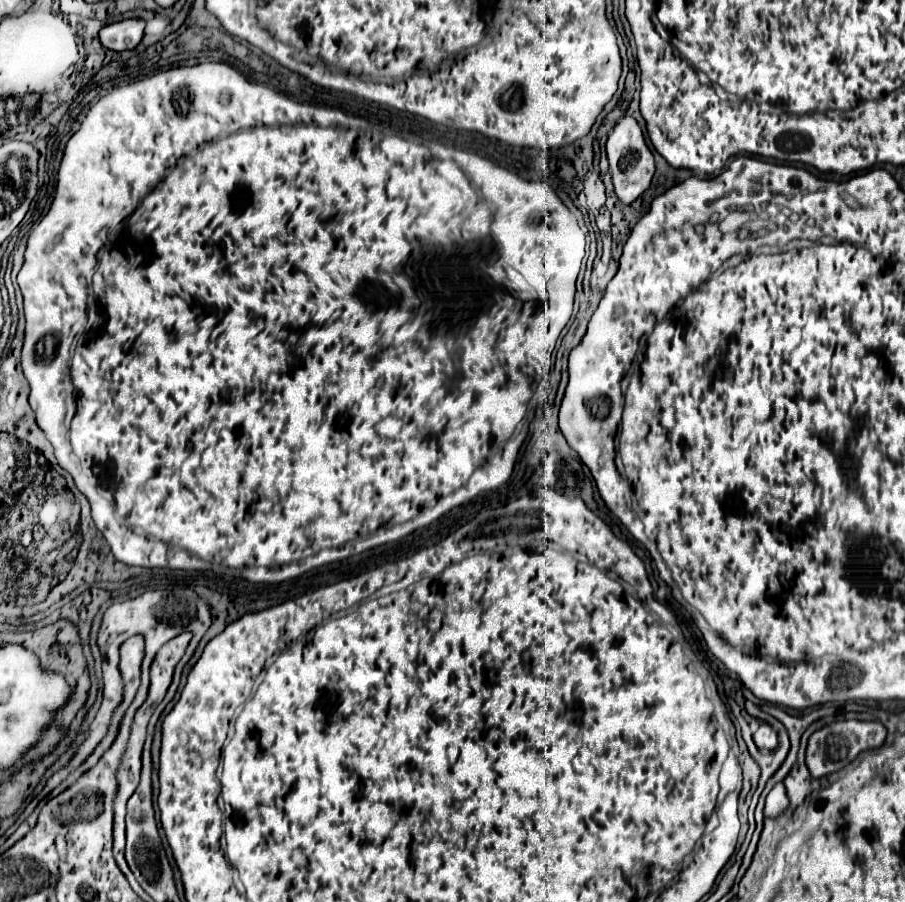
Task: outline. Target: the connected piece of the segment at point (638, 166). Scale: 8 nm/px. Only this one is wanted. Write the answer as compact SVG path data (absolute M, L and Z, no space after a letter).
M621 118L617 122L617 126L613 128L613 132L609 134L605 150L607 150L607 158L609 158L609 170L611 170L615 194L621 200L621 204L629 206L651 186L651 178L655 172L653 154L643 140L643 132L641 132L639 124L633 118Z

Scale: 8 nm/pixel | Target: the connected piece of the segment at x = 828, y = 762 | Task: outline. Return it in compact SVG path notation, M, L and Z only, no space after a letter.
M841 720L841 722L831 722L811 734L805 753L805 763L813 778L823 778L827 774L839 772L845 768L849 762L857 758L859 752L879 748L885 742L887 730L881 722L861 722L861 720Z

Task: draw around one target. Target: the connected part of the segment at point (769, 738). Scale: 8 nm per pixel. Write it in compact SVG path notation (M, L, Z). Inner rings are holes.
M761 724L759 730L753 734L753 740L759 750L775 750L777 748L777 732L769 724Z

